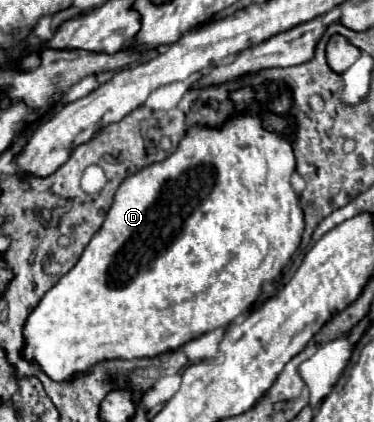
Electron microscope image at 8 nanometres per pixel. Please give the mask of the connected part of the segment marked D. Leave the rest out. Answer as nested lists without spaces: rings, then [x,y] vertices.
[[[237,89],[231,93],[233,103],[237,105],[237,117],[227,121],[221,129],[209,127],[193,127],[183,141],[179,143],[177,151],[169,155],[161,163],[153,163],[139,173],[127,177],[115,193],[115,201],[101,225],[101,229],[93,235],[85,251],[81,253],[77,265],[53,285],[43,299],[39,301],[37,309],[29,315],[25,323],[25,349],[23,357],[37,361],[41,369],[55,381],[67,381],[73,373],[85,373],[85,369],[93,367],[97,361],[103,359],[133,359],[133,357],[157,357],[167,351],[175,351],[183,347],[187,341],[197,339],[217,327],[225,327],[233,323],[239,315],[253,309],[257,299],[263,293],[263,283],[271,283],[281,269],[289,263],[291,255],[297,251],[303,235],[303,213],[299,207],[299,197],[291,189],[291,175],[295,171],[295,157],[289,141],[281,141],[277,133],[269,133],[261,127],[261,119],[257,117],[259,105],[253,97],[253,89]]]

